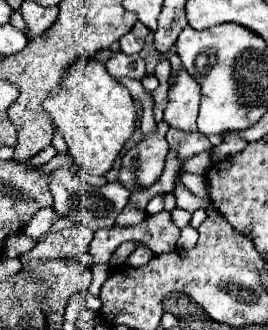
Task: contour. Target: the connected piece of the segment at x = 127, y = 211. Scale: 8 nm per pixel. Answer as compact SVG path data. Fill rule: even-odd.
M126 204L124 206L124 212L120 212L120 216L118 216L118 220L116 220L116 224L120 224L120 226L128 226L128 224L138 224L138 222L142 222L144 220L144 210L140 210L140 208L134 208L132 204Z

